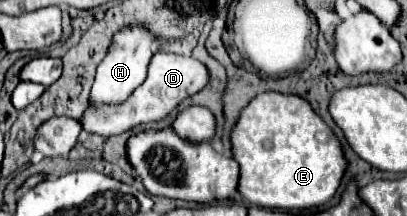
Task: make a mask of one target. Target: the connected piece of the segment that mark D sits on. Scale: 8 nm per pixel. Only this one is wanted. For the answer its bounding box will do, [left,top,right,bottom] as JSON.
[78,51,210,137]

